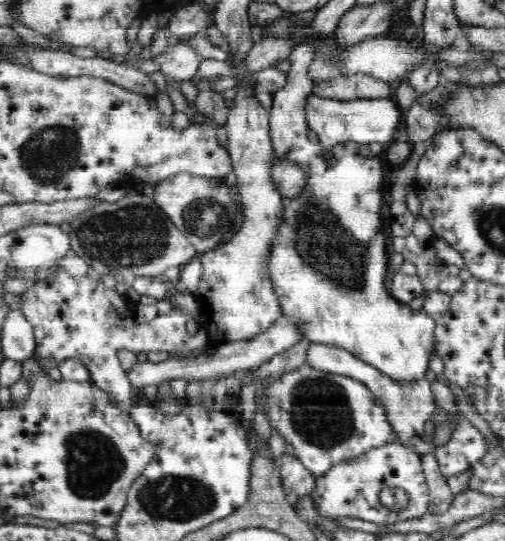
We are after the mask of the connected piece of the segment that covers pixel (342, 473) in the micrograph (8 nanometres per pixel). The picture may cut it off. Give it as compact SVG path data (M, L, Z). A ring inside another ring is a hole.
M396 442L369 450L362 461L354 461L354 465L338 465L338 469L330 469L326 477L315 477L316 485L310 495L316 513L329 520L351 517L381 524L408 521L429 513L429 490L419 454ZM385 488L406 493L408 505L400 511L382 506L380 495Z

